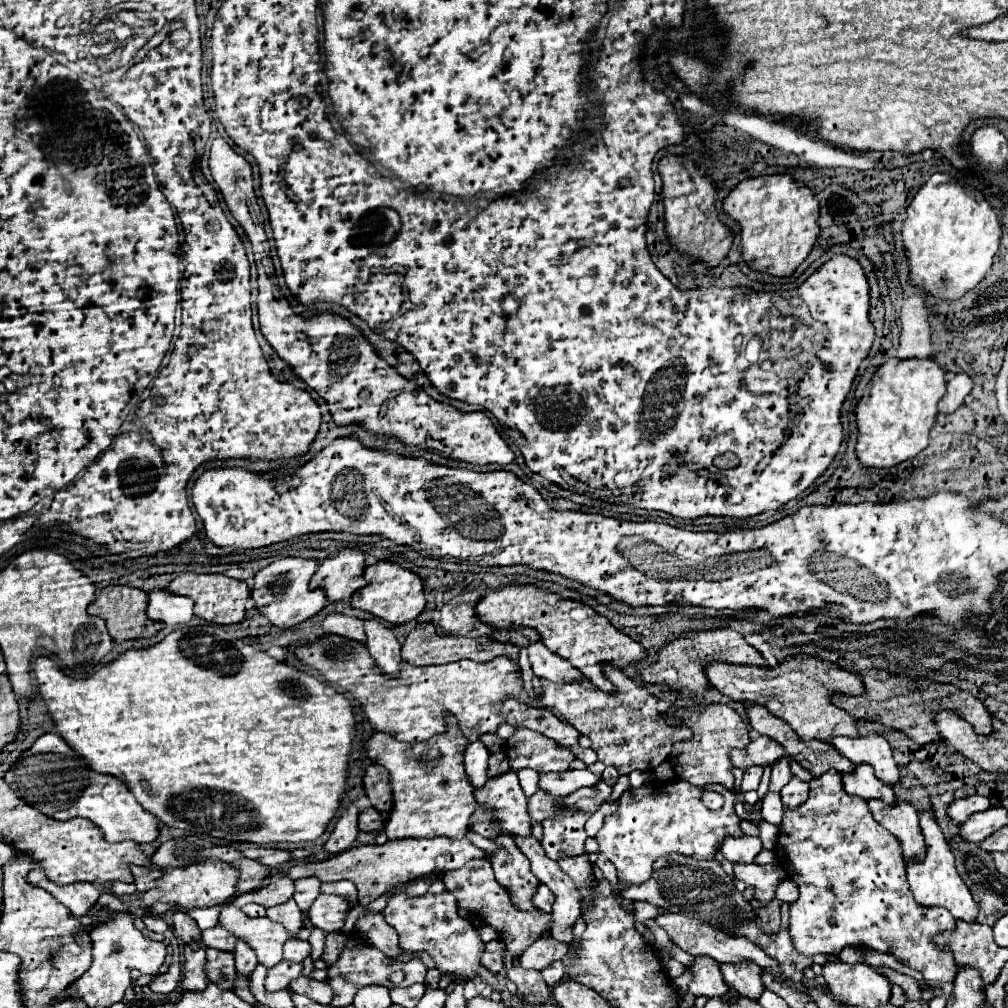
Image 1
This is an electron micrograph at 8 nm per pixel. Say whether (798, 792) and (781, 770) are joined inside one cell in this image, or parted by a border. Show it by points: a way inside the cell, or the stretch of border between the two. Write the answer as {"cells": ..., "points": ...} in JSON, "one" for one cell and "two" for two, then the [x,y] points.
{"cells":"two","points":[[779,792],[792,780],[793,776]]}

